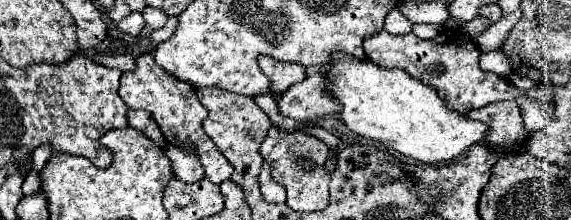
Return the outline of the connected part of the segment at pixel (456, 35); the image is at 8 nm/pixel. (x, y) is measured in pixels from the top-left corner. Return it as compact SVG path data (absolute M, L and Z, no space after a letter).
M382 30L382 32L366 38L364 50L366 50L366 56L374 64L378 64L386 70L402 68L410 76L414 76L430 86L436 86L438 92L442 94L442 98L446 98L446 102L450 102L450 108L464 112L464 114L468 114L470 110L488 106L492 102L498 102L498 100L514 100L516 96L522 94L506 78L480 70L480 66L478 66L480 52L474 46L474 42L470 38L466 38L466 34L460 30L444 30L442 34L438 34L432 40L420 40L412 32L404 34L404 36L392 36L386 30Z

